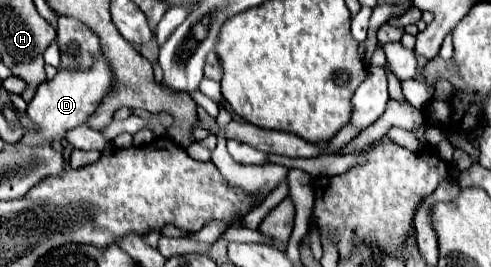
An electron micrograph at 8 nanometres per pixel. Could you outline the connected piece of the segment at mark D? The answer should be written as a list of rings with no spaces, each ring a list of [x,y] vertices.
[[[102,53],[86,71],[58,71],[54,79],[38,87],[34,99],[28,103],[26,113],[32,121],[32,129],[28,129],[28,133],[24,133],[24,137],[16,145],[24,145],[24,141],[28,141],[30,145],[62,141],[66,137],[66,131],[86,123],[86,119],[96,111],[108,89],[112,89],[112,81],[112,71]]]

